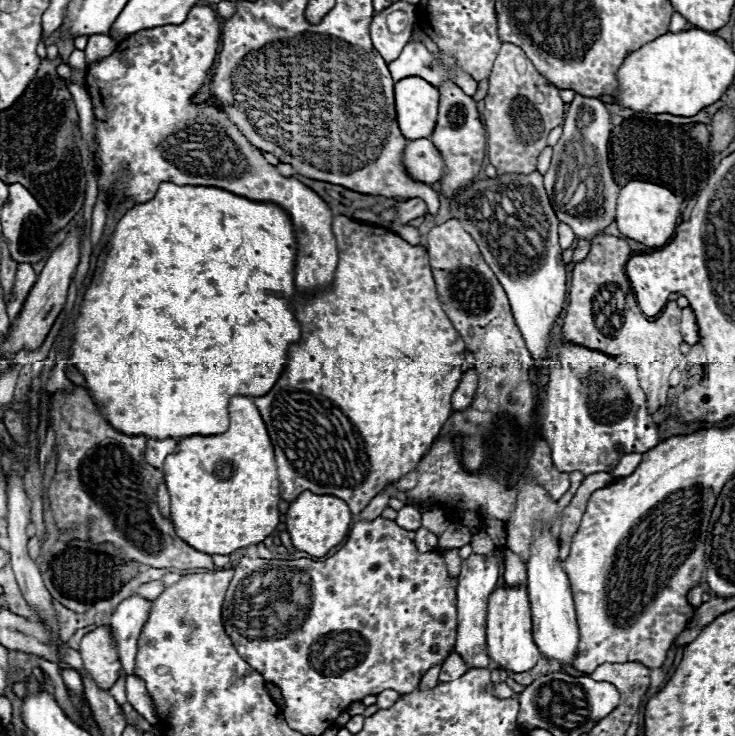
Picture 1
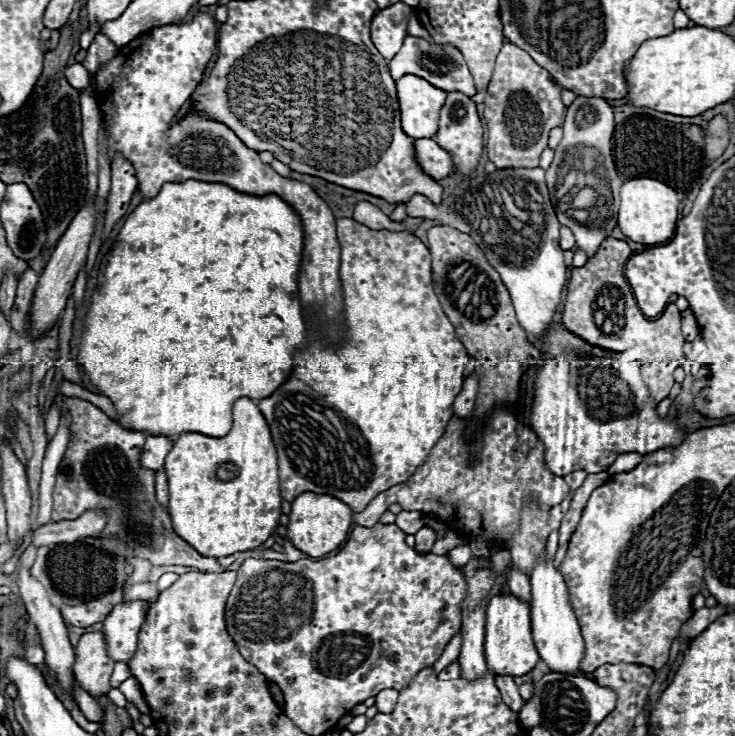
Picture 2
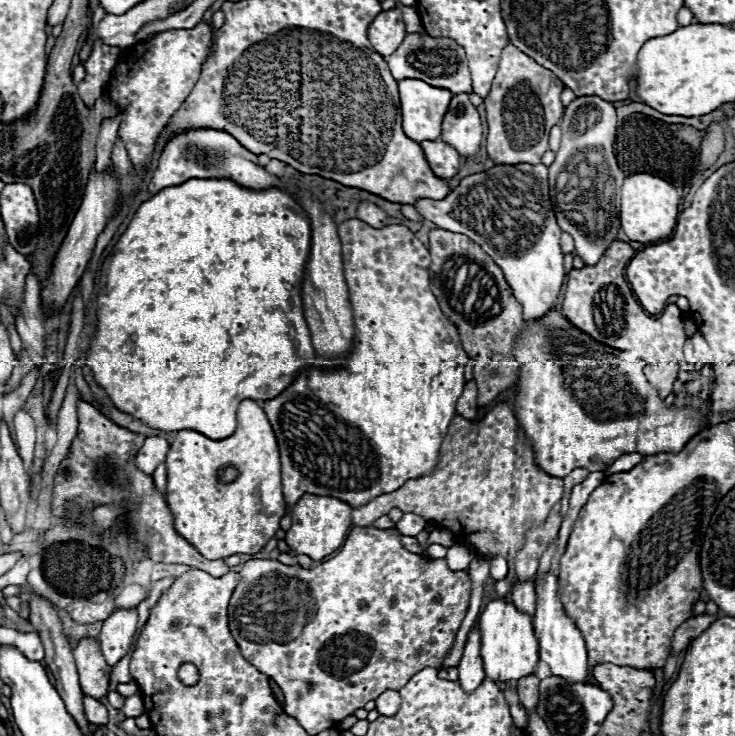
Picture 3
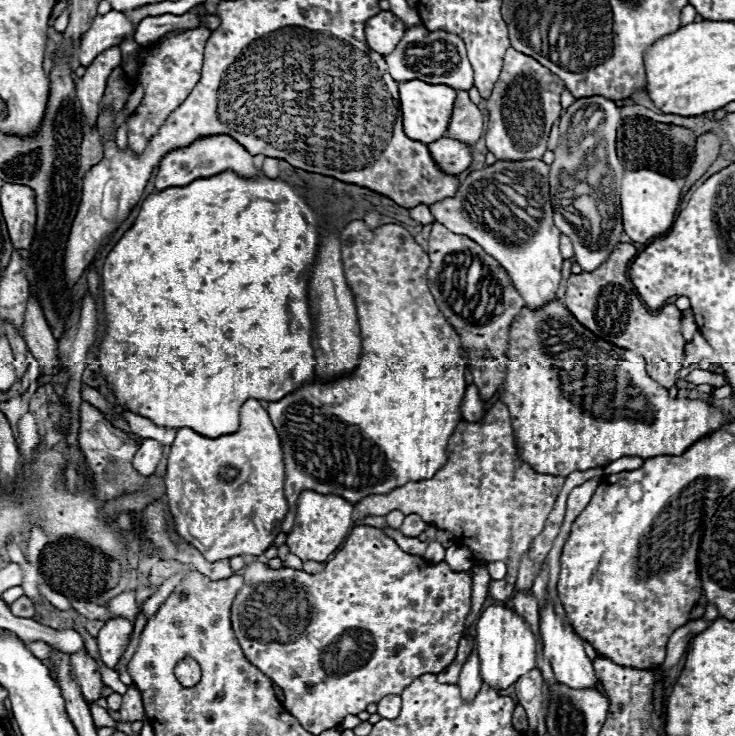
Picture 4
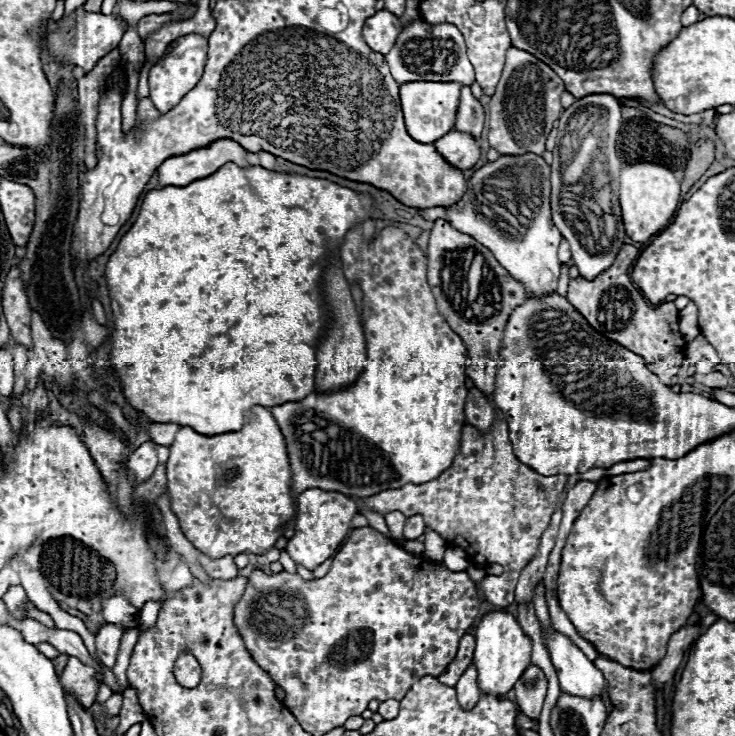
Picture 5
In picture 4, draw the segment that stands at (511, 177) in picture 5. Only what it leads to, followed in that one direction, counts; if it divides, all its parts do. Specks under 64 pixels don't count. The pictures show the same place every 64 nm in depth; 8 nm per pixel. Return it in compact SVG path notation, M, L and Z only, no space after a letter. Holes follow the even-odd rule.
M498 160L492 166L472 172L458 188L454 198L446 198L430 206L434 218L442 222L448 230L456 234L464 234L480 244L490 256L494 256L500 266L508 272L514 286L522 294L528 308L540 308L546 302L556 298L556 290L560 284L560 268L562 256L558 250L560 230L552 220L552 204L550 204L550 188L548 188L548 170L550 166L542 160Z

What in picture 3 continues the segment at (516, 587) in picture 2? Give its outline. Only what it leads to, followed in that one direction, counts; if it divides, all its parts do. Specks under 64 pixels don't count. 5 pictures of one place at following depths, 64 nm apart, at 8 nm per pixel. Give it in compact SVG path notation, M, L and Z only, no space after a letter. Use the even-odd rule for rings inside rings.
M516 580L510 598L512 598L514 606L520 612L524 612L528 616L534 616L534 610L536 610L536 592L534 592L534 582L532 580L528 580L528 582Z

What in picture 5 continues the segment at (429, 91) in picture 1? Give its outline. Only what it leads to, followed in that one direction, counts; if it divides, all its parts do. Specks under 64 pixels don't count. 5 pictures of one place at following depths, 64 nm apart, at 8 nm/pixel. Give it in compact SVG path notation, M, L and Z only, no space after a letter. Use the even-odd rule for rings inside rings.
M406 82L400 86L400 100L408 134L424 144L440 140L454 128L458 98L462 86L458 82Z

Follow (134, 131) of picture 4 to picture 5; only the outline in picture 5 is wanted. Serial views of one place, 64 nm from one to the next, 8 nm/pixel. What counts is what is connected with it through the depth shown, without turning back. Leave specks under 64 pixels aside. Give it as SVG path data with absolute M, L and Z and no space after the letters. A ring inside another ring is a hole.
M186 34L176 40L176 46L170 54L162 56L162 60L150 68L150 76L148 76L150 100L162 114L168 112L172 106L176 106L182 100L182 96L188 90L192 90L192 86L198 84L206 66L206 52L208 52L208 40L204 36Z

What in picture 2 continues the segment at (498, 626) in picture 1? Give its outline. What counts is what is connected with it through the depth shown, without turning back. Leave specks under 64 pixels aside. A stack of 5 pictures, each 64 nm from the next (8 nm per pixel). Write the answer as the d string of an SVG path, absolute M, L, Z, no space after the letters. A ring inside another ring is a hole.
M494 596L486 608L484 654L494 676L524 676L540 660L530 628L530 608L514 596Z

